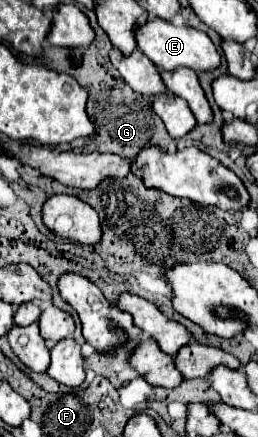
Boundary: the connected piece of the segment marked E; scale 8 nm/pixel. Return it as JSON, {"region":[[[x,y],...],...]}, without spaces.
{"region":[[[150,18],[148,24],[136,30],[136,42],[138,48],[162,70],[174,72],[176,68],[190,68],[194,72],[206,72],[216,70],[220,66],[220,54],[214,46],[214,42],[206,36],[206,32],[188,28],[188,26],[174,26],[170,22]]]}

